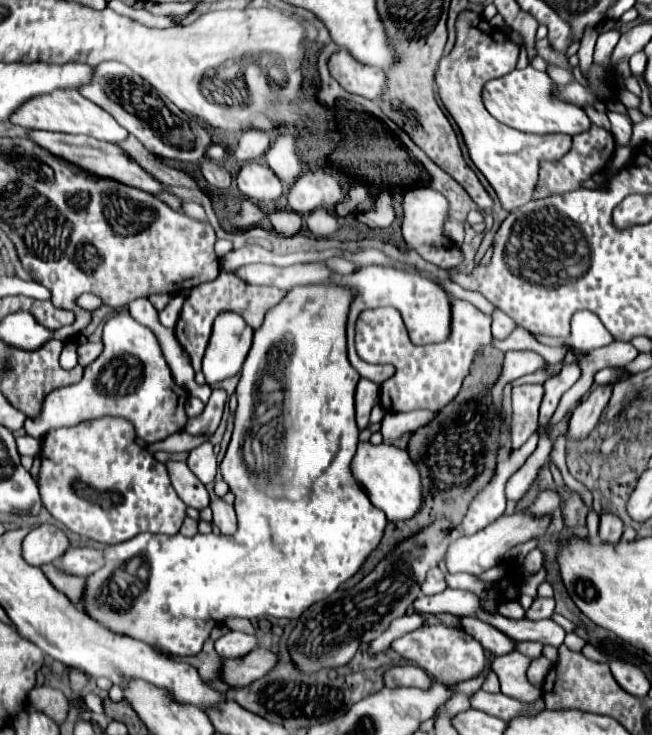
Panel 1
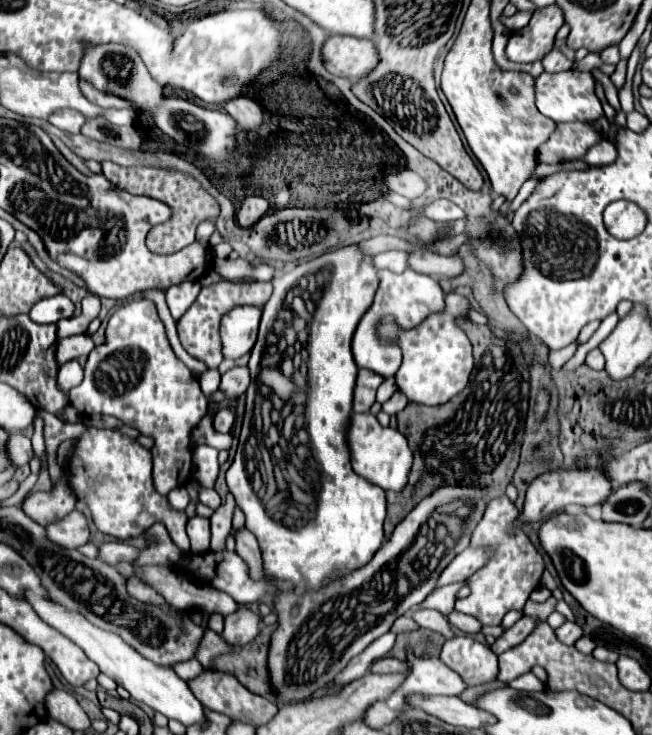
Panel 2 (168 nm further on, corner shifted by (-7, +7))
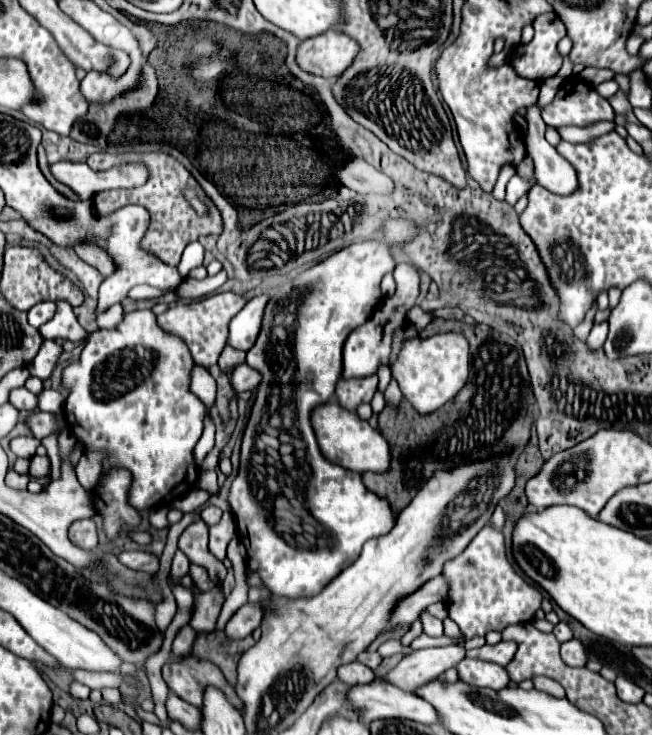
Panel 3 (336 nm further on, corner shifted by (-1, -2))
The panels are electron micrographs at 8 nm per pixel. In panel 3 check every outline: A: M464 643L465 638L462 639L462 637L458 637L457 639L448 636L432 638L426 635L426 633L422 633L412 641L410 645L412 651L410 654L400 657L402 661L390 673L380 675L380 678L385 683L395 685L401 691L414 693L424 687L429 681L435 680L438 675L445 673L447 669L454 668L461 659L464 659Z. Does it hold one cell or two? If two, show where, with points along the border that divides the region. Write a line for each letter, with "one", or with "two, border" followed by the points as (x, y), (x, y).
A: two, border (462, 646), (456, 643), (412, 650)

